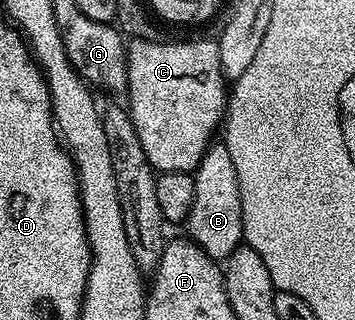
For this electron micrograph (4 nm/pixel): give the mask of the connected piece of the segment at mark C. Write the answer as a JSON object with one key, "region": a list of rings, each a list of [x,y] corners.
{"region":[[[132,40],[127,45],[126,104],[133,127],[141,141],[148,163],[159,173],[194,173],[213,143],[215,128],[220,128],[229,100],[229,85],[223,76],[219,46],[211,41]]]}

